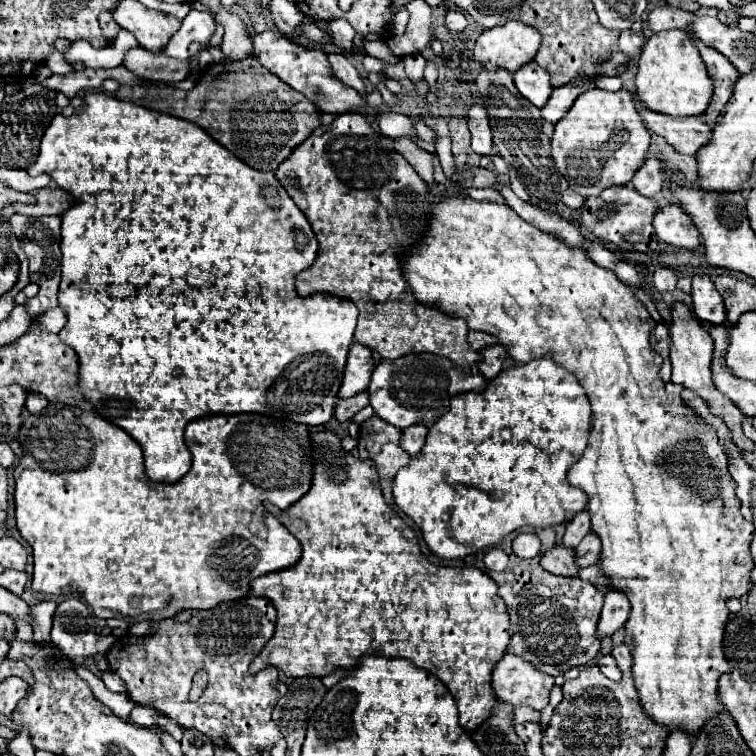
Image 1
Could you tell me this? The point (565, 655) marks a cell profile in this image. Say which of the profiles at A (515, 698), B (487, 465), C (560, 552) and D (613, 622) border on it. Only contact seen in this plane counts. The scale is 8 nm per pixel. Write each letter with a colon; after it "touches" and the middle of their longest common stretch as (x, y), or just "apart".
A: touches (530, 663)
B: touches (508, 535)
C: touches (553, 573)
D: touches (599, 617)

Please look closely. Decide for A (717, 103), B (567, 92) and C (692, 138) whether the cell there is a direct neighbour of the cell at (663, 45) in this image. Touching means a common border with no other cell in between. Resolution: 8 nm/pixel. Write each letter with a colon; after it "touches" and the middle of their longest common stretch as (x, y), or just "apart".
A: touches (709, 77)
B: apart
C: touches (665, 113)

